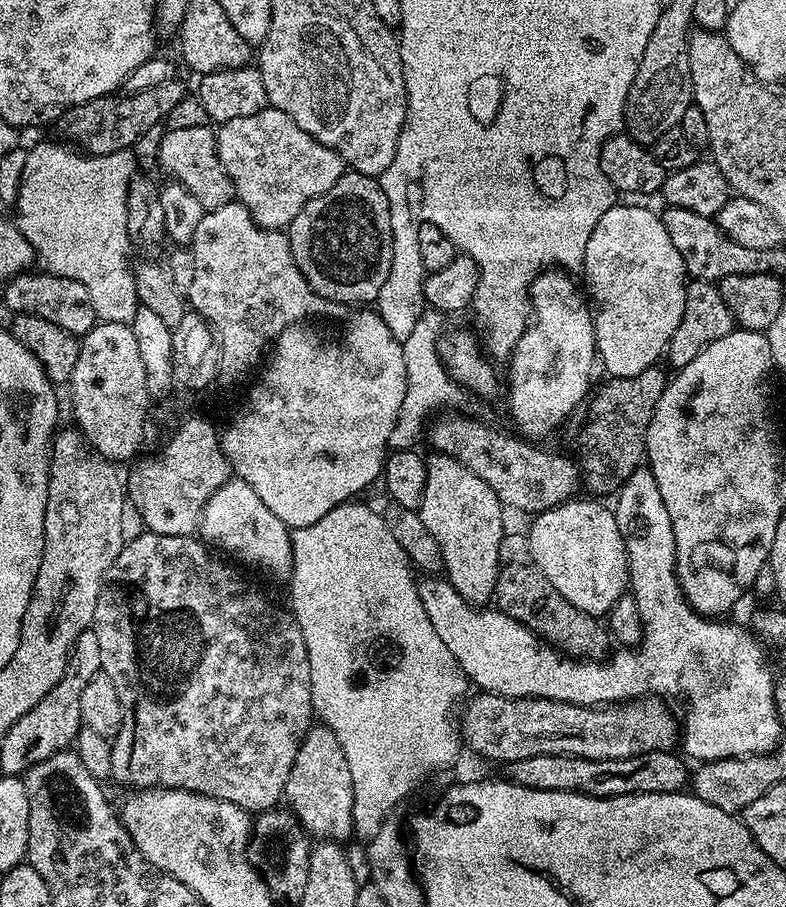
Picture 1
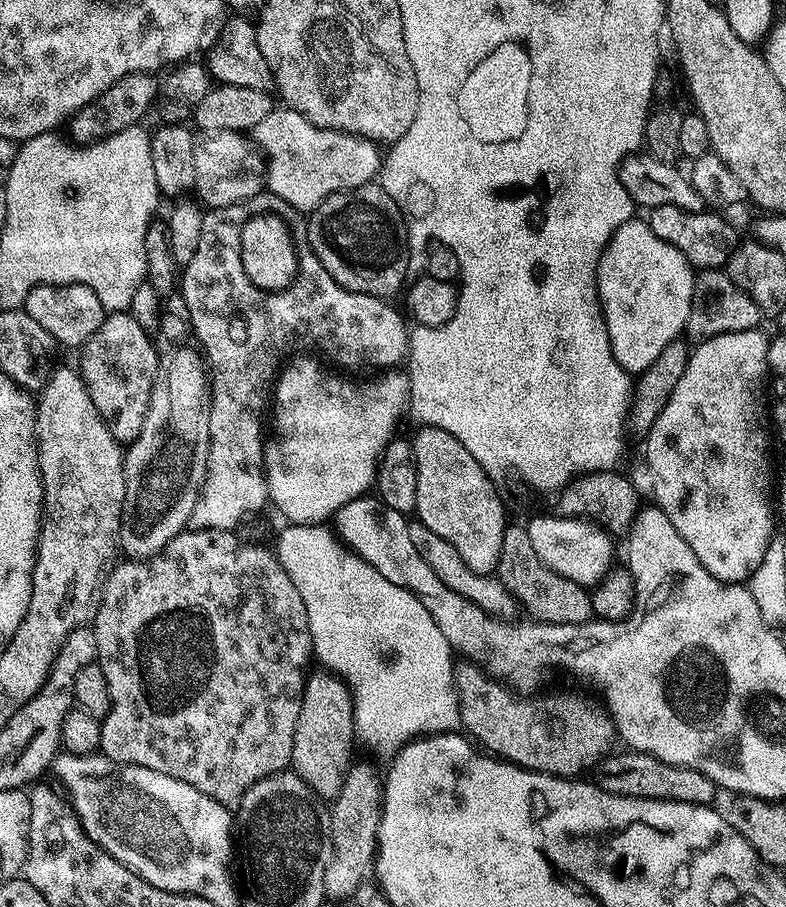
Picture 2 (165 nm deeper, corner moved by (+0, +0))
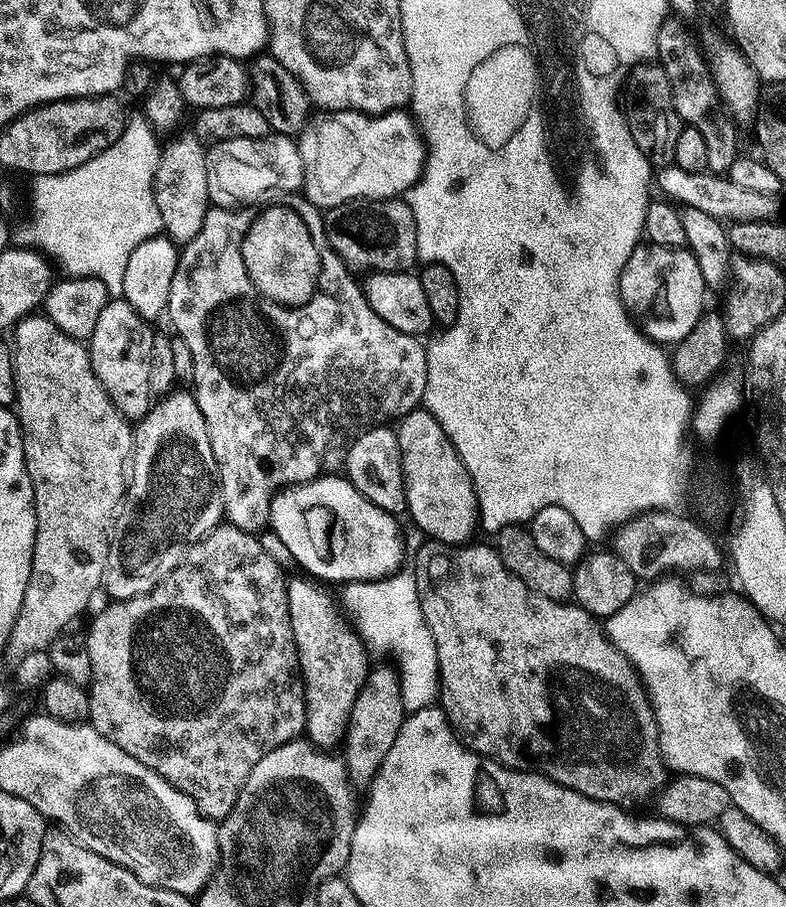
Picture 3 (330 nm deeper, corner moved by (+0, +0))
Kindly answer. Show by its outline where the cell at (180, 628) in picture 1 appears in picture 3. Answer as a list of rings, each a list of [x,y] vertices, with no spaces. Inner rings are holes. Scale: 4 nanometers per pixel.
[[[227,522],[221,523],[213,532],[207,532],[203,540],[199,540],[197,544],[188,545],[184,552],[184,560],[182,563],[162,582],[158,582],[158,586],[154,586],[146,594],[135,596],[129,600],[108,602],[108,605],[93,618],[92,625],[88,628],[88,644],[86,644],[86,650],[90,654],[90,662],[92,663],[92,683],[88,692],[88,701],[90,702],[88,720],[90,721],[91,728],[98,730],[98,734],[102,734],[102,738],[110,738],[110,742],[114,742],[114,746],[118,746],[126,754],[130,754],[130,758],[138,758],[138,762],[142,762],[142,766],[154,770],[154,774],[158,774],[162,778],[166,778],[166,782],[170,782],[170,786],[182,790],[182,794],[189,796],[204,816],[207,816],[209,820],[217,822],[225,820],[230,814],[230,810],[234,810],[234,802],[238,802],[238,794],[242,790],[246,778],[250,778],[250,770],[254,770],[254,766],[258,766],[258,762],[262,762],[262,758],[266,754],[270,754],[278,746],[289,744],[289,742],[297,739],[304,732],[304,681],[300,678],[300,663],[298,662],[298,654],[296,653],[294,630],[290,624],[288,580],[286,579],[286,575],[284,576],[283,570],[280,569],[279,562],[275,560],[277,557],[268,550],[265,541],[260,539],[261,537],[259,535],[244,532],[240,528],[235,528],[233,524]]]

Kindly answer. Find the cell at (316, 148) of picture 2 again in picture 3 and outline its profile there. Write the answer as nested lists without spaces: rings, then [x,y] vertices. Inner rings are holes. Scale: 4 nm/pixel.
[[[407,111],[383,116],[334,112],[324,119],[328,120],[313,119],[305,124],[296,140],[304,175],[303,199],[316,209],[327,210],[347,200],[400,198],[419,180],[426,163],[426,145]]]

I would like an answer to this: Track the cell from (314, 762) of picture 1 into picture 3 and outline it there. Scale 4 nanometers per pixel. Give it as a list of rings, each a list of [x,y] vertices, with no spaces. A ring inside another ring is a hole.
[[[288,580],[290,624],[304,681],[304,732],[317,749],[336,750],[344,743],[354,702],[368,681],[370,653],[338,608],[336,613],[331,598],[306,580]]]

